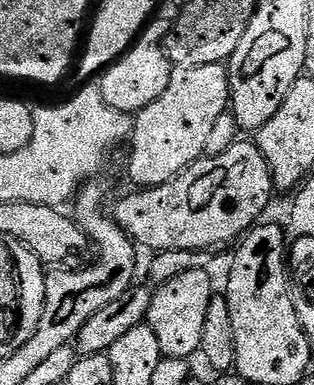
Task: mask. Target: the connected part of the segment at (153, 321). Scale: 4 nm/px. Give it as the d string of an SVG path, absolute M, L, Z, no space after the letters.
M203 267L190 269L190 273L181 273L174 281L159 284L152 292L150 313L146 325L154 329L158 337L158 349L163 358L180 358L191 360L202 345L202 325L206 321L206 309L214 294L212 279Z

